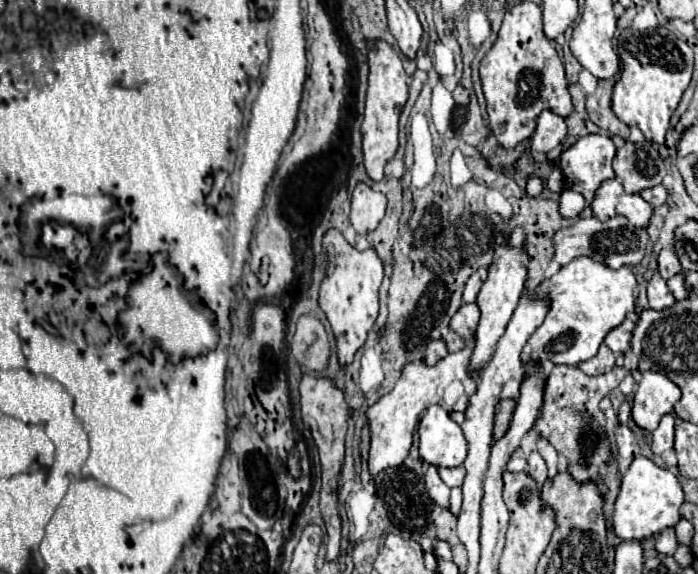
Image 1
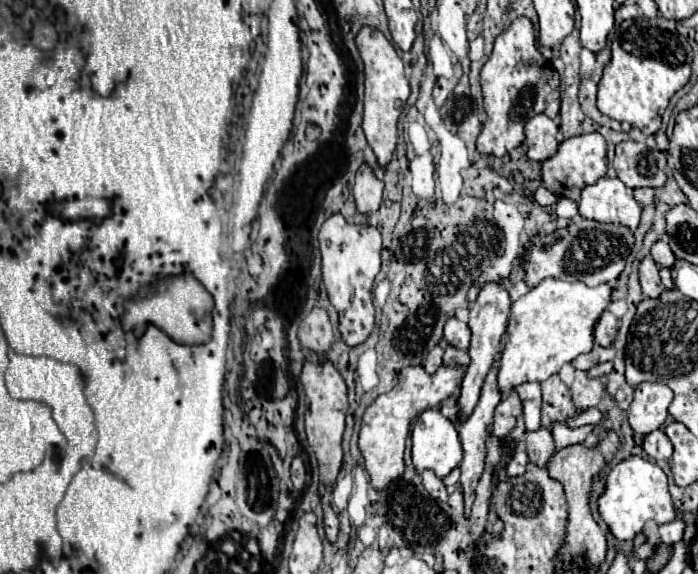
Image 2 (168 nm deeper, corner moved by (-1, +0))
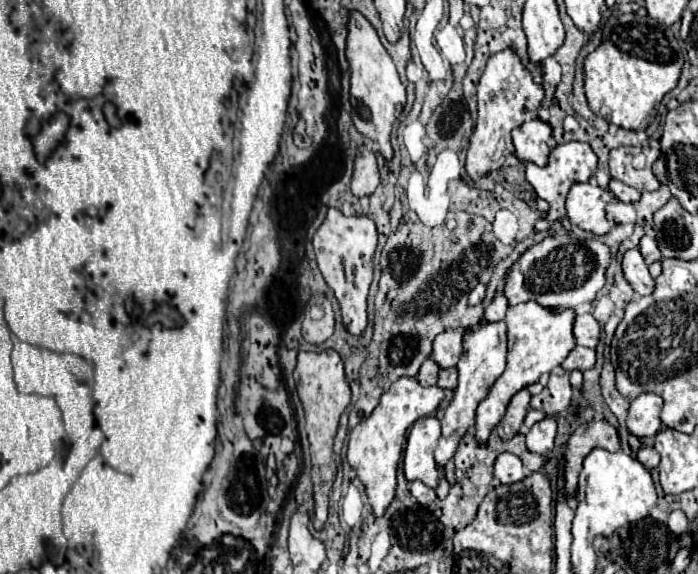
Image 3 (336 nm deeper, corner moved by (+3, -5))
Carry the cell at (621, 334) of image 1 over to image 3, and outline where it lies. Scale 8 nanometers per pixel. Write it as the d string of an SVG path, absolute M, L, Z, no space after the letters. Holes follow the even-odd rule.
M589 312L587 314L577 314L573 334L575 334L577 344L587 346L587 348L595 348L597 342L599 342L599 324Z

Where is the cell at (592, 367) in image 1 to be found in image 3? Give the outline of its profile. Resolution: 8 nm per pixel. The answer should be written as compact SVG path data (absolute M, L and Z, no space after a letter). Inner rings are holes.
M575 346L575 350L571 350L571 354L561 362L561 366L567 372L571 372L571 370L585 372L593 364L595 364L595 350L593 348L585 348L585 346Z

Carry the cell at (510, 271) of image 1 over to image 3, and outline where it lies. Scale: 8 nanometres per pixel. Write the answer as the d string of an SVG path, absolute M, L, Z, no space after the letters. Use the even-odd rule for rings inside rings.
M481 322L479 326L467 330L463 338L463 354L459 358L457 370L459 370L459 386L455 390L455 396L445 410L443 416L443 436L439 440L439 446L435 450L435 462L439 468L445 468L447 462L455 456L455 450L459 448L461 438L467 434L467 430L475 424L475 410L479 402L487 396L489 388L493 382L503 374L505 370L505 354L507 354L507 338L505 338L505 322L495 322L495 324L485 324Z

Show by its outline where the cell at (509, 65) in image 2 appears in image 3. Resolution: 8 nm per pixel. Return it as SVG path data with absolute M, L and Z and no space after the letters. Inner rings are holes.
M503 50L489 58L477 86L477 98L479 118L469 140L465 160L465 170L473 182L487 176L491 170L499 170L505 162L505 156L515 150L511 142L511 130L521 126L525 120L537 118L537 108L543 100L543 88L533 82L531 74L525 70L525 66L513 50Z

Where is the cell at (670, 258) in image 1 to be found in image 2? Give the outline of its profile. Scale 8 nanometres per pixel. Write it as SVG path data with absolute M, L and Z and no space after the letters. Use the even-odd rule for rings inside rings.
M659 239L653 247L651 247L651 257L655 259L655 263L657 263L657 267L659 269L663 269L663 267L667 267L667 269L671 269L671 265L675 265L675 255L673 255L673 251L671 251L671 247L667 245L667 241L663 241L663 239Z

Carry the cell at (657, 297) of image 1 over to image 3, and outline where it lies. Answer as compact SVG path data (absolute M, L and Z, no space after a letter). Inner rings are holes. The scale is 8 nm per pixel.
M631 248L623 254L623 274L625 274L625 280L631 284L631 288L635 292L639 292L641 296L647 296L653 292L655 288L655 280L651 278L649 270L647 270L647 264L643 260L643 256L639 254L637 248Z

